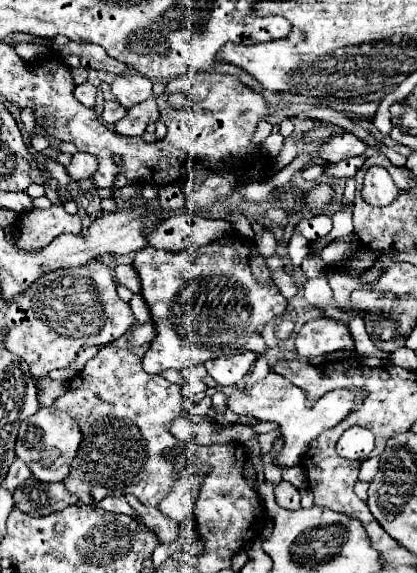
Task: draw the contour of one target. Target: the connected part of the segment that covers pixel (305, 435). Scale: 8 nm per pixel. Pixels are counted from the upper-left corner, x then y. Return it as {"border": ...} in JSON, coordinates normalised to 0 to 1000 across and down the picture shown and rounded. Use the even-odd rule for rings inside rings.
{"border":[[[650,647],[635,661],[626,661],[621,668],[612,668],[592,686],[588,682],[559,682],[544,693],[544,707],[578,724],[602,721],[607,728],[626,731],[626,735],[659,735],[669,738],[669,752],[683,763],[683,780],[679,787],[664,794],[664,812],[669,815],[688,815],[688,812],[717,812],[727,794],[741,784],[741,773],[770,756],[803,745],[813,735],[823,735],[847,714],[851,714],[851,700],[856,700],[856,686],[837,682],[837,679],[808,679],[808,682],[789,682],[775,693],[765,693],[755,700],[751,710],[736,707],[736,689],[703,668],[693,668],[679,654]]]}

